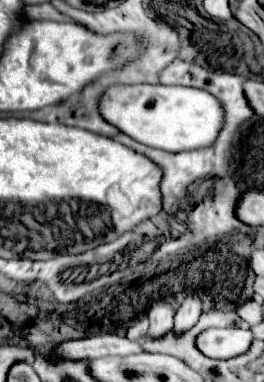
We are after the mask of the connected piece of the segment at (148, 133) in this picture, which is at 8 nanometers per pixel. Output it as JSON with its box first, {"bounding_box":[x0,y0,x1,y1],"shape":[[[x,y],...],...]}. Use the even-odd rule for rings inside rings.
{"bounding_box":[99,85,223,151],"shape":[[[109,85],[99,97],[101,117],[117,127],[123,135],[147,147],[163,151],[187,151],[209,147],[221,131],[223,109],[221,103],[207,91],[193,87],[171,85]]]}

